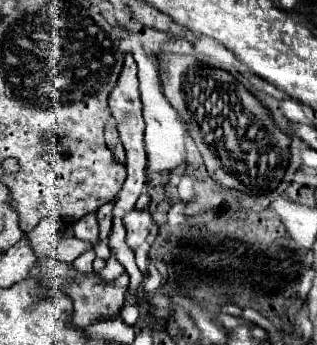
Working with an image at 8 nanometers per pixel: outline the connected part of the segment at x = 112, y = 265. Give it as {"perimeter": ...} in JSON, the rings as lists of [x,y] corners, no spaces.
{"perimeter":[[[112,254],[110,258],[108,258],[108,262],[106,262],[106,268],[100,272],[100,276],[104,278],[104,280],[114,280],[116,276],[120,276],[120,274],[124,274],[124,266],[116,260],[116,256]]]}

